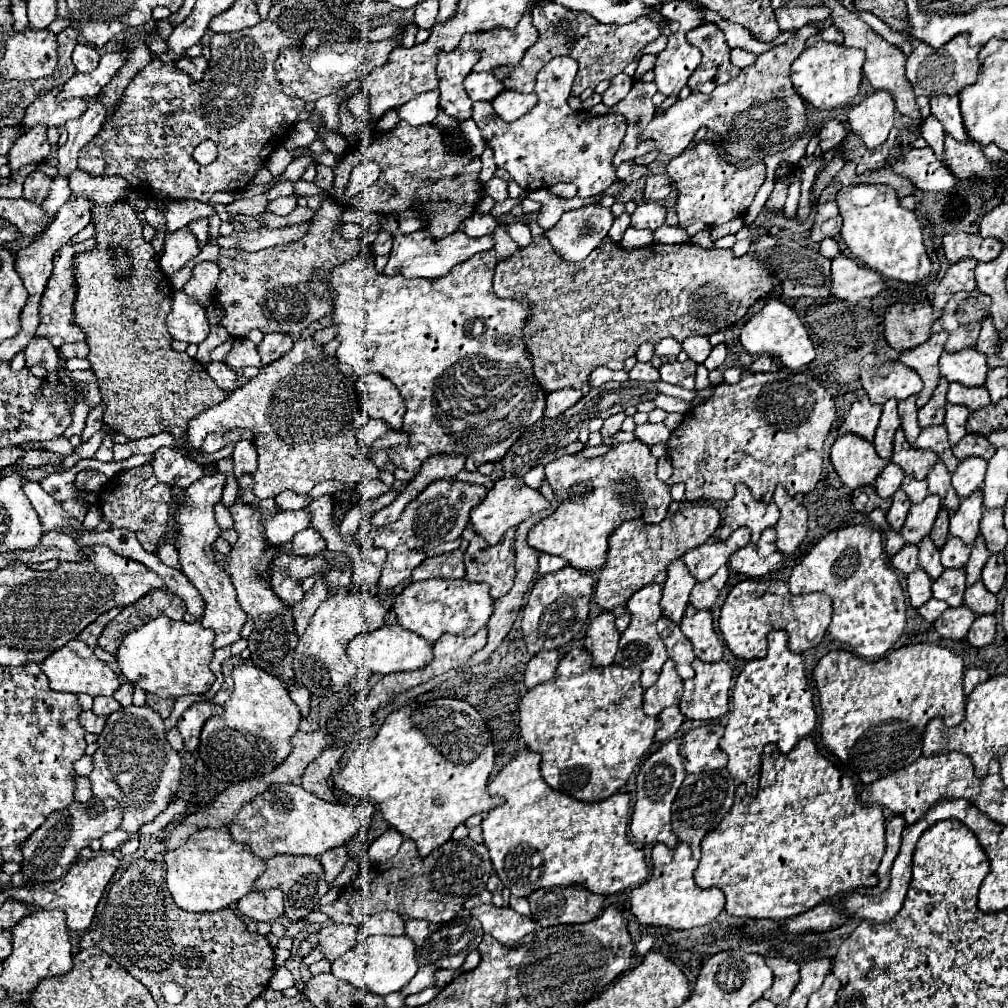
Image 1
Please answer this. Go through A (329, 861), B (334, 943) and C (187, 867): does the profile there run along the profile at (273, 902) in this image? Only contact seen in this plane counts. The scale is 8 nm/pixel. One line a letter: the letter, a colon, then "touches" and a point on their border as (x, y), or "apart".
A: apart
B: apart
C: touches (245, 895)

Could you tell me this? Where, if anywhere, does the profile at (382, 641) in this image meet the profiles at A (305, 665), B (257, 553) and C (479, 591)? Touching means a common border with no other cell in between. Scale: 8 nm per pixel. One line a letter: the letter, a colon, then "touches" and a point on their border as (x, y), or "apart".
A: touches (378, 628)
B: apart
C: touches (415, 633)

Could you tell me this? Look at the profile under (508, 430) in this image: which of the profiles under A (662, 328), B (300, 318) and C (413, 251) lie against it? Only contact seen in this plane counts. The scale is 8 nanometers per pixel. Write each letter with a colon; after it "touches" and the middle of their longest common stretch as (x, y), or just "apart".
A: touches (522, 328)
B: touches (329, 278)
C: touches (441, 275)

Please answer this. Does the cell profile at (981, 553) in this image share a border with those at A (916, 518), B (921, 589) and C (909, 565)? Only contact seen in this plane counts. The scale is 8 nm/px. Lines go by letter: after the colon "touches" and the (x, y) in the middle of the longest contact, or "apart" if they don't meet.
A: apart
B: apart
C: apart

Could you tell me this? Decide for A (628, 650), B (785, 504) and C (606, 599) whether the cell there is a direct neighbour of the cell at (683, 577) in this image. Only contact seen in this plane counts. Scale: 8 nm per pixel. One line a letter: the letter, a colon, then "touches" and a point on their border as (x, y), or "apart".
A: touches (660, 600)
B: apart
C: touches (667, 568)

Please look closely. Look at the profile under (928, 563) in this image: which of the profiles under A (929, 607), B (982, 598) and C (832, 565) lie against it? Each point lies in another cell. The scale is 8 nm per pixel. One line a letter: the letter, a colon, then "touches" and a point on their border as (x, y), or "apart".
A: apart
B: apart
C: apart

